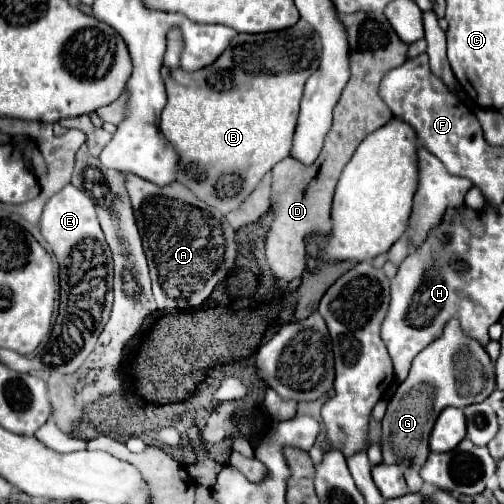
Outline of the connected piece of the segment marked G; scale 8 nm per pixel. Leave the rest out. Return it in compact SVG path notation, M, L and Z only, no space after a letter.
M459 318L449 320L449 324L443 328L443 334L415 356L407 380L399 384L397 392L387 404L381 438L383 462L421 468L429 454L427 440L439 412L447 406L465 408L469 404L483 402L493 390L495 366L487 350L481 348L477 340L463 336Z

